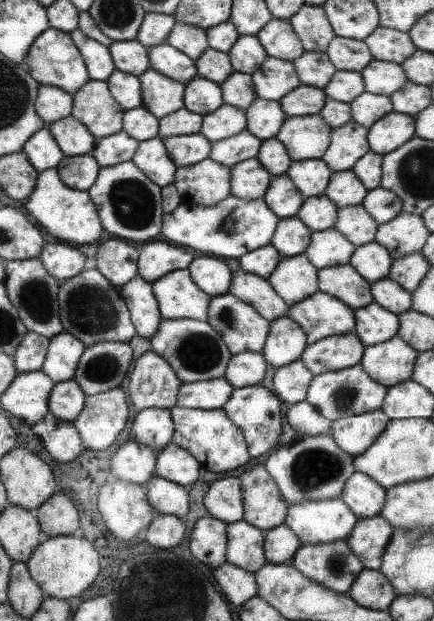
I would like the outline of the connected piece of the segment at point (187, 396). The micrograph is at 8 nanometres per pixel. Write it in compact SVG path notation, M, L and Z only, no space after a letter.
M224 377L193 383L181 383L176 407L194 410L222 409L233 388Z

